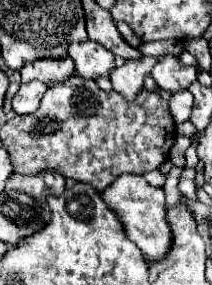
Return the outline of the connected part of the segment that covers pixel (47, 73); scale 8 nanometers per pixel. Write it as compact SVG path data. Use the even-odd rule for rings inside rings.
M65 57L65 59L39 59L39 61L25 65L21 69L23 83L37 79L37 81L45 83L47 87L53 87L55 83L61 83L73 75L75 75L75 67L69 57Z

